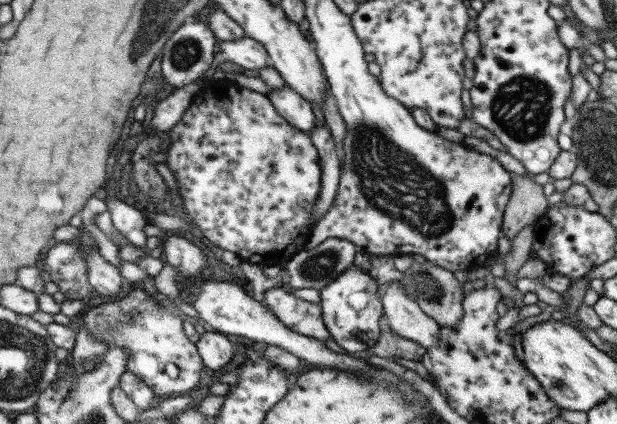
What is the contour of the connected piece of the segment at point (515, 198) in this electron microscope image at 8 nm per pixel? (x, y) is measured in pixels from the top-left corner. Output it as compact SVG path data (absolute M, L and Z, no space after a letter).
M511 172L510 182L513 193L510 194L508 203L504 209L501 226L501 234L507 237L509 241L512 240L512 237L515 237L515 234L520 229L523 229L526 225L533 225L539 219L541 214L539 206L542 202L545 202L546 199L542 195L542 185L531 183L531 180L526 173L523 175L517 175Z

